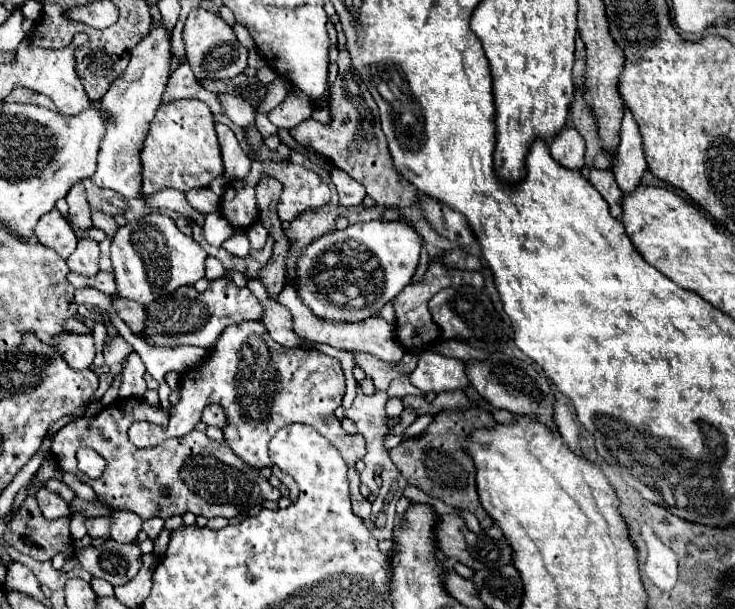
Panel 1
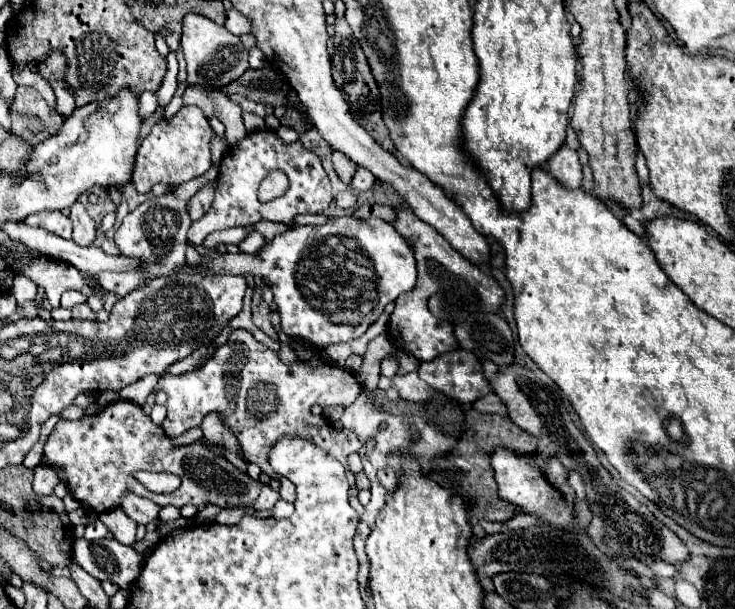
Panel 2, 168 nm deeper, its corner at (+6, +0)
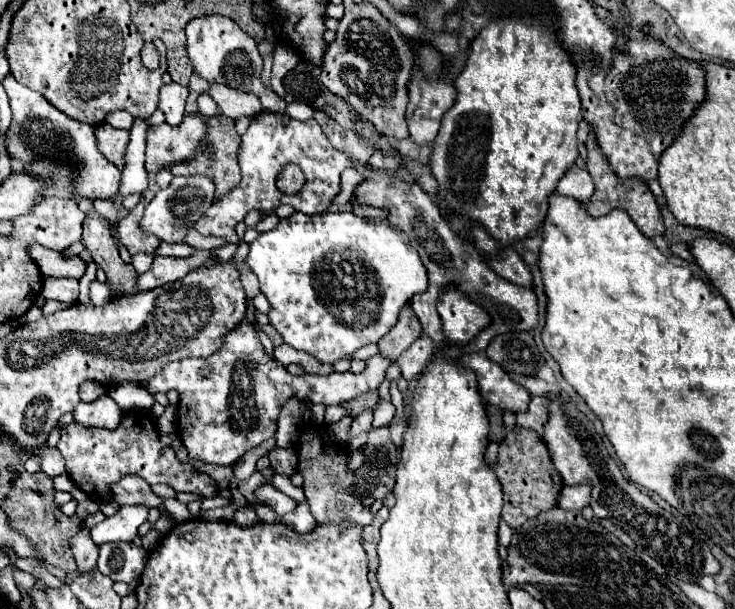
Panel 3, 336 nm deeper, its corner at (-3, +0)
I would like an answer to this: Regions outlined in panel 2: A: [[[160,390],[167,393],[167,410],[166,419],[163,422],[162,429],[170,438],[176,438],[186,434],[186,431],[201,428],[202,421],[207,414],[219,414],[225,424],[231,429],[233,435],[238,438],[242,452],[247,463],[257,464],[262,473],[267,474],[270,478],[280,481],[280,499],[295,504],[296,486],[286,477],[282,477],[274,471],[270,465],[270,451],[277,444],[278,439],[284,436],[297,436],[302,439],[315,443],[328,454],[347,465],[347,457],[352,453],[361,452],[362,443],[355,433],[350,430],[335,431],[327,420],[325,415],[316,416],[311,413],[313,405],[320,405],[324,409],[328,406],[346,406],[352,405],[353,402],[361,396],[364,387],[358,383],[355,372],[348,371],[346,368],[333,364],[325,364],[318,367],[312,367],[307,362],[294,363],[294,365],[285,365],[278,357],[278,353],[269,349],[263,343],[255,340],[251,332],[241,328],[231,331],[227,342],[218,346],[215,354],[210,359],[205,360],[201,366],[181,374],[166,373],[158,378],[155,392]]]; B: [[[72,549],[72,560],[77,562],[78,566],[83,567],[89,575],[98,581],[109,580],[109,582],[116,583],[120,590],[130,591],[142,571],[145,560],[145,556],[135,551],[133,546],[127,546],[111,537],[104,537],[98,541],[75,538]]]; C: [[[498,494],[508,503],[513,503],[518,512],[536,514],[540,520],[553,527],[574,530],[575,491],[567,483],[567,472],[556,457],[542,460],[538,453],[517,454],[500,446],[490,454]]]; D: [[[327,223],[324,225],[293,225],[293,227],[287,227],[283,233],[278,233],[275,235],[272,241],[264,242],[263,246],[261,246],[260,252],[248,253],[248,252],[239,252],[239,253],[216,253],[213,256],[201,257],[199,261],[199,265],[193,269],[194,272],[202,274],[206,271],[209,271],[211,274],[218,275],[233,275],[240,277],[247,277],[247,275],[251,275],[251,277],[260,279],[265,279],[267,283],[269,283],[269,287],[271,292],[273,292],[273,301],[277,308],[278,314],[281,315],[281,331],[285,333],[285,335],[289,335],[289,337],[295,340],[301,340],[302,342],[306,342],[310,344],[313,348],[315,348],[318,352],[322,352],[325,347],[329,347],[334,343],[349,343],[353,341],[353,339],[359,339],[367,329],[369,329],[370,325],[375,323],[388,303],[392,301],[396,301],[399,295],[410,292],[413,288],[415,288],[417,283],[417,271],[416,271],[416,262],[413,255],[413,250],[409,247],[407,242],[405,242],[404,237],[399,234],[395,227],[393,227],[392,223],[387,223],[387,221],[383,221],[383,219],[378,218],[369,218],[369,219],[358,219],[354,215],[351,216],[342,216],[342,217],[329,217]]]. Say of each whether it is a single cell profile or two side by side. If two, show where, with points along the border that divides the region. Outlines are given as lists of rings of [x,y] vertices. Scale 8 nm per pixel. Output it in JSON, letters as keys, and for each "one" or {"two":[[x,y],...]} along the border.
{"A":"one","B":"one","C":"one","D":"one"}

